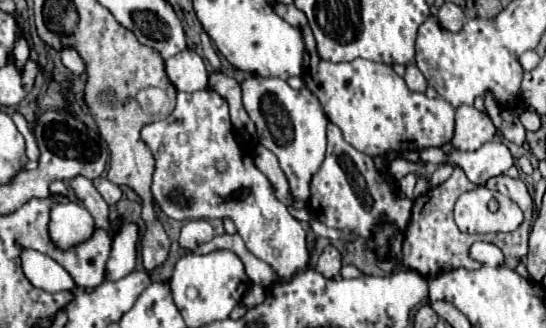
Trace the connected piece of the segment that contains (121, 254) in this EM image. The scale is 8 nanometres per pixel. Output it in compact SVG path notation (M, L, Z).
M132 222L122 224L112 242L110 260L106 264L106 280L120 280L134 270L138 256L136 244L138 244L138 226Z

